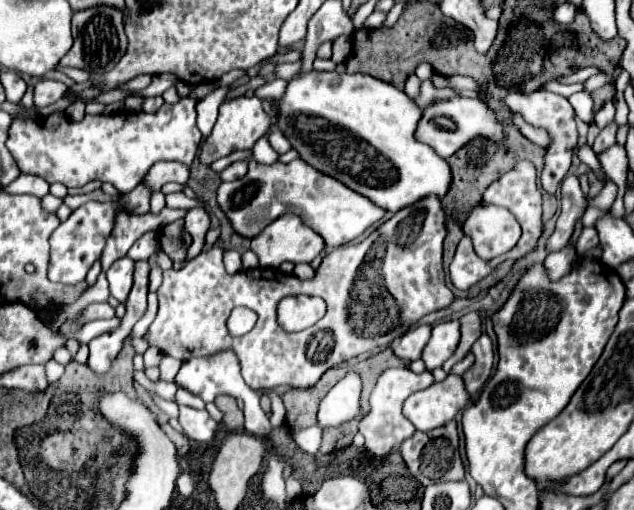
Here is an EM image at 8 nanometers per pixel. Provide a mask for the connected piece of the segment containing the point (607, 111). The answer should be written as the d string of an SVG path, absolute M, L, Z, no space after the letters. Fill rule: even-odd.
M612 100L610 102L606 102L600 110L598 110L598 114L596 114L596 124L598 124L598 128L604 128L606 124L610 124L614 120L614 104L612 104Z

